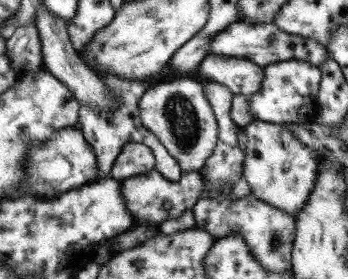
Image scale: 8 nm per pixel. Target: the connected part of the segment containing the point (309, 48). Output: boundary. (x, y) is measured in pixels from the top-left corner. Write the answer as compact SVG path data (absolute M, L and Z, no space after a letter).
M234 22L226 29L218 31L216 37L212 37L207 54L224 55L228 57L243 58L258 66L274 64L278 61L306 61L309 65L319 68L326 63L327 49L309 38L302 38L279 31L272 22L266 24L250 24L246 22Z

